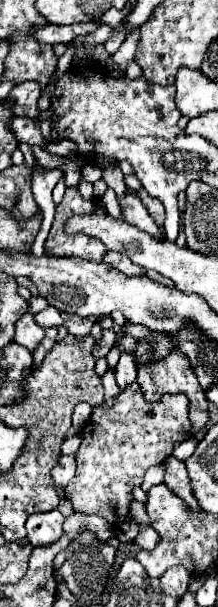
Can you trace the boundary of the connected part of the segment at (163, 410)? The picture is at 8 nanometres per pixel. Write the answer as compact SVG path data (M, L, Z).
M137 382L123 388L115 396L113 406L95 406L87 426L81 430L81 446L75 454L77 474L65 488L65 498L73 504L73 510L93 512L109 524L125 524L129 520L133 488L141 486L145 470L163 462L175 446L195 436L189 410L185 394L163 394L157 402L147 402Z

